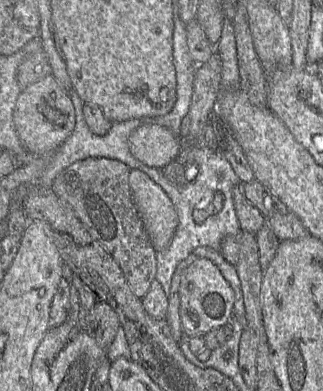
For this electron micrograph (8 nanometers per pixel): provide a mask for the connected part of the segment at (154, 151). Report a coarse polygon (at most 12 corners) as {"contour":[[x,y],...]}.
{"contour":[[158,124],[128,138],[131,154],[149,167],[176,158],[180,138]]}

